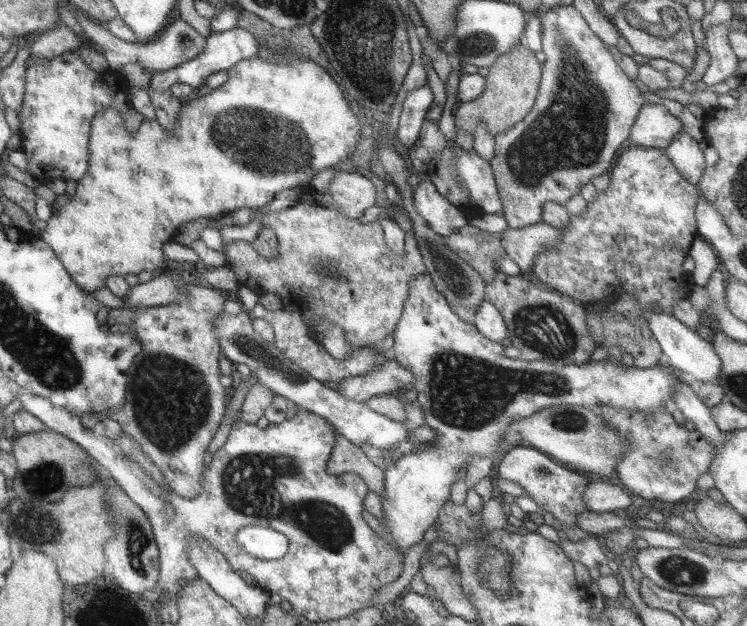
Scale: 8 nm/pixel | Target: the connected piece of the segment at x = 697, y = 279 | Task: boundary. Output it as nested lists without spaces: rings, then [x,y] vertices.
[[[697,236],[694,239],[691,250],[692,268],[690,271],[694,283],[697,286],[704,287],[712,274],[722,268],[719,257],[713,248],[702,237]]]

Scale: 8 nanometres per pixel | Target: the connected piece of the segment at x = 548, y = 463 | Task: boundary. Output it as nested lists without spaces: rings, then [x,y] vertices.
[[[526,444],[511,447],[498,459],[498,476],[521,486],[527,497],[537,504],[538,512],[550,512],[566,527],[576,527],[577,514],[587,510],[585,490],[590,483],[599,479],[598,475],[586,475],[555,461],[546,453]]]

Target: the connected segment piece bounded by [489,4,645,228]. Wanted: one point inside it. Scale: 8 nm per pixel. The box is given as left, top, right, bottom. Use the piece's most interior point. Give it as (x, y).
(587, 104)

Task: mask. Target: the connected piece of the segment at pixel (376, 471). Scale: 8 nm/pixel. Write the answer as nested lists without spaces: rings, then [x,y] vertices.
[[[337,433],[337,446],[333,448],[332,458],[329,460],[329,472],[340,474],[343,472],[358,473],[374,494],[385,494],[384,470],[373,463],[367,454],[345,436]]]

